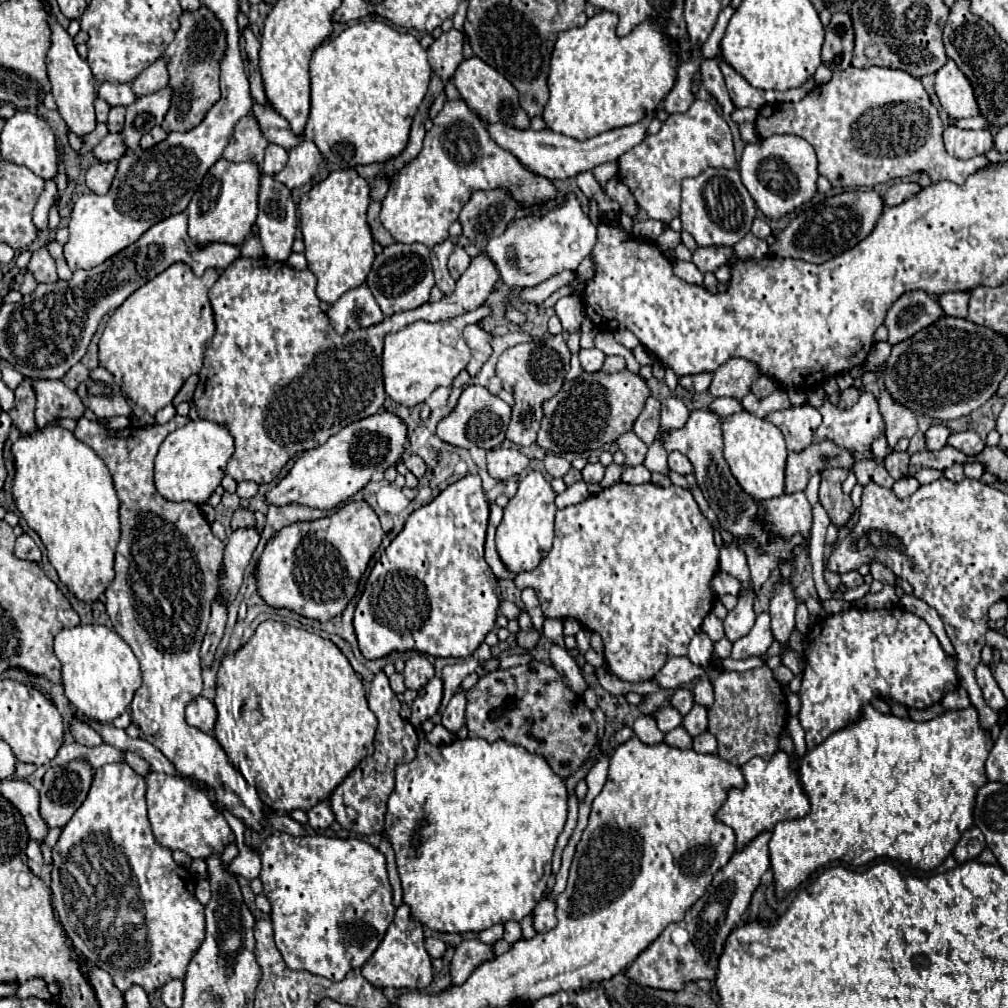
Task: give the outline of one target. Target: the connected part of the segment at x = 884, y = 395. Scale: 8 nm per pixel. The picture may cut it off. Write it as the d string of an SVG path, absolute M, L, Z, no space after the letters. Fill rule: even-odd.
M885 387L881 389L879 409L881 409L881 415L883 415L885 425L887 425L885 437L889 441L889 447L895 447L895 443L901 437L911 439L915 435L915 431L917 431L915 415L905 405L893 401L893 397L889 397L889 391Z

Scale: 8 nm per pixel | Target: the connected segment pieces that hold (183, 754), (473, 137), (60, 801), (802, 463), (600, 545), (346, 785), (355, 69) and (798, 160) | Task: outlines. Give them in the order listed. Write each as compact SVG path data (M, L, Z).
M175 415L165 425L153 425L149 429L139 427L127 427L121 431L107 429L103 425L97 425L93 421L87 421L81 417L77 421L75 437L89 445L107 465L119 501L121 501L121 541L115 551L115 579L105 591L105 607L107 615L113 623L113 629L123 637L123 641L133 649L135 657L141 663L141 675L143 683L137 689L133 703L131 703L131 717L133 723L143 731L143 737L155 745L173 765L177 775L189 777L193 781L203 781L203 789L207 795L209 791L215 791L213 805L219 811L229 811L237 819L243 821L245 827L249 827L255 833L263 831L265 825L265 813L269 813L263 805L263 801L257 797L257 791L245 783L239 771L235 771L221 749L221 745L215 741L213 735L207 735L195 727L189 727L185 723L185 707L189 701L201 695L201 659L199 649L203 643L203 637L207 633L209 615L211 615L211 603L217 595L219 587L219 563L223 559L225 543L219 541L211 533L211 525L201 513L199 505L189 501L165 501L155 489L153 473L155 473L155 457L169 433L183 427L189 421L189 417Z
M447 99L439 115L433 119L433 129L425 135L423 149L415 161L405 165L401 173L393 177L393 183L389 187L387 197L381 203L381 221L385 229L393 235L397 243L423 243L425 247L433 247L449 237L449 227L453 221L457 221L457 215L461 207L469 201L471 193L477 189L495 189L495 187L507 187L519 207L545 203L555 197L555 187L549 179L537 177L531 171L527 171L509 151L501 149L485 129L485 123L467 107L463 99Z
M71 761L63 767L47 769L41 781L41 817L49 827L65 827L91 787L91 767L83 761Z
M815 441L801 453L789 453L785 467L785 493L805 491L807 481L813 473L827 467L845 467L851 469L853 457L847 449L831 441Z
M617 483L609 489L603 489L601 493L585 499L579 505L571 505L565 507L561 511L557 511L555 517L555 541L553 541L553 549L549 551L547 557L543 557L543 561L539 563L539 567L535 567L533 571L521 571L515 577L515 585L517 589L527 589L531 587L537 593L541 611L545 617L549 619L565 619L565 617L573 617L577 619L583 627L587 627L589 631L595 631L601 635L603 643L605 643L605 661L607 667L613 675L617 675L623 681L647 681L653 679L655 673L671 659L677 655L687 655L687 645L691 641L691 637L697 633L697 629L701 627L703 619L711 613L713 605L717 603L717 595L711 589L711 579L719 573L719 549L713 541L713 527L709 525L709 521L701 515L693 495L689 493L689 489L671 485L667 489L657 487L653 483L643 483L643 485L627 485L627 483Z
M383 671L375 675L369 695L367 695L367 703L379 721L379 727L375 733L375 751L371 757L365 757L347 775L343 779L343 783L339 783L337 789L329 797L329 805L333 809L337 823L347 831L355 831L355 833L363 833L363 835L383 831L387 799L395 787L395 767L413 761L413 757L415 757L413 747L417 751L417 733L409 721L403 721L399 717L401 703L397 699L397 695L391 691L389 679L385 677Z
M361 21L347 27L339 37L325 41L311 57L311 113L305 137L311 139L321 155L341 169L385 163L401 155L407 145L411 121L421 105L431 79L427 51L411 33L397 31L383 21Z
M771 135L759 143L745 145L739 161L739 173L757 207L769 219L779 219L809 201L817 191L815 181L819 177L815 149L797 135Z

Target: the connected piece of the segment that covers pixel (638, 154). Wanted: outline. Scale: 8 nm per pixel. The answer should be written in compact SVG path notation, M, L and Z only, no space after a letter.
M699 99L693 101L689 111L669 115L657 135L645 137L645 141L621 155L617 163L619 177L631 189L639 207L645 209L651 219L661 223L669 223L679 215L681 181L685 177L695 177L707 167L737 167L729 125L711 103Z

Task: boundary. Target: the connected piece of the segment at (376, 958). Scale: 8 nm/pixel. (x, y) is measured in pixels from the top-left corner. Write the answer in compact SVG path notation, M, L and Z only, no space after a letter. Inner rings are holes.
M401 905L395 913L393 923L387 929L387 935L383 937L381 945L377 947L377 951L371 955L371 959L363 965L361 973L363 977L383 989L383 987L393 987L393 989L411 989L411 991L423 991L425 987L429 987L429 983L433 981L433 971L431 971L431 957L425 951L425 943L423 943L423 927L417 919L411 917L411 909L409 905Z

